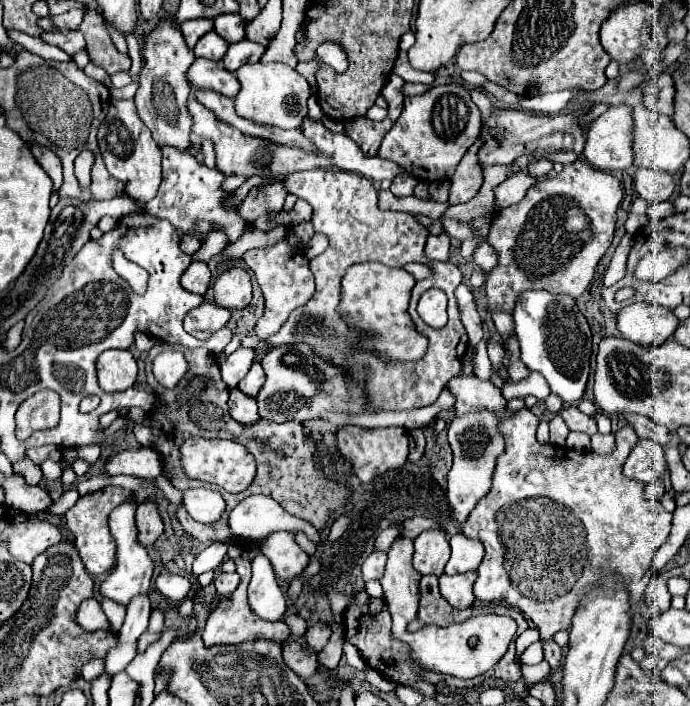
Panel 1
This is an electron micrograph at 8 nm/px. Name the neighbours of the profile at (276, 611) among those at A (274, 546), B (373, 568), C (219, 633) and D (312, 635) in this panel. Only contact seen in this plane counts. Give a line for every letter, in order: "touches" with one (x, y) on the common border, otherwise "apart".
A: touches (272, 565)
B: apart
C: touches (248, 600)
D: apart

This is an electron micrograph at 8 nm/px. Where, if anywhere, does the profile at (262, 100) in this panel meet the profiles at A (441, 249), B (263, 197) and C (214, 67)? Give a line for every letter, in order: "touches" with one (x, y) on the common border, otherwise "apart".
A: apart
B: apart
C: touches (239, 84)

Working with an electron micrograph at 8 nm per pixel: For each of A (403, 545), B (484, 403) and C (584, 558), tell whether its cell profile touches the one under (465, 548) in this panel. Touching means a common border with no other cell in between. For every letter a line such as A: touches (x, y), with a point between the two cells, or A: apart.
A: apart
B: apart
C: touches (482, 544)

